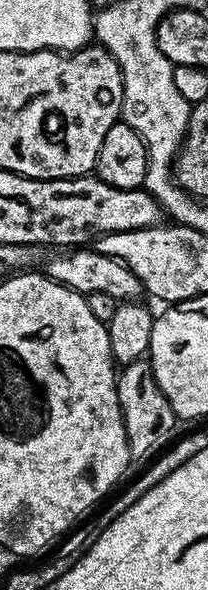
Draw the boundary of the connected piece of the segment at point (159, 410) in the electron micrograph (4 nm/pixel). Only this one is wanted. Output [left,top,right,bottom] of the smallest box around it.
[116,357,178,459]

